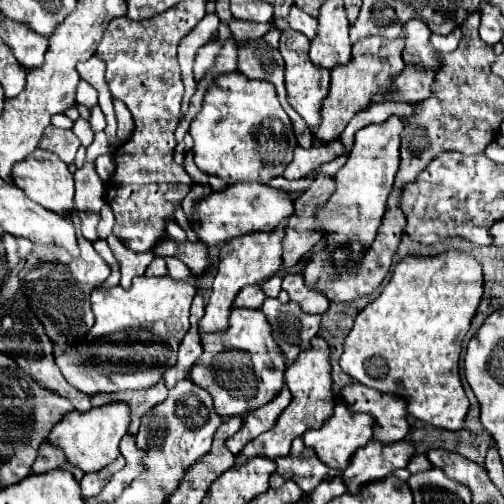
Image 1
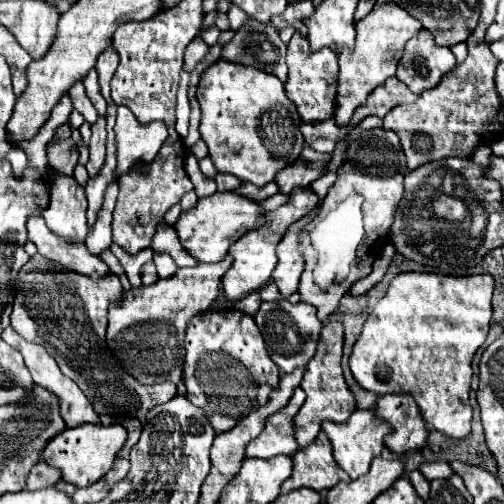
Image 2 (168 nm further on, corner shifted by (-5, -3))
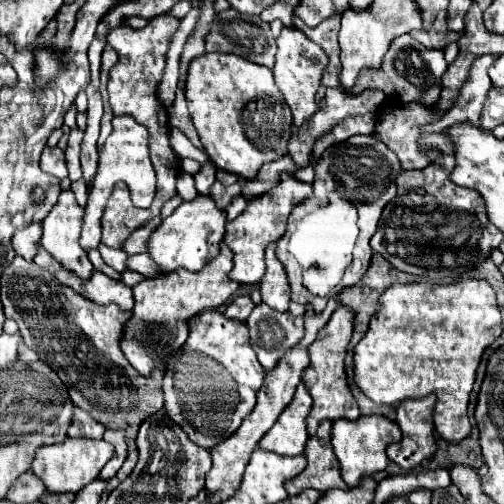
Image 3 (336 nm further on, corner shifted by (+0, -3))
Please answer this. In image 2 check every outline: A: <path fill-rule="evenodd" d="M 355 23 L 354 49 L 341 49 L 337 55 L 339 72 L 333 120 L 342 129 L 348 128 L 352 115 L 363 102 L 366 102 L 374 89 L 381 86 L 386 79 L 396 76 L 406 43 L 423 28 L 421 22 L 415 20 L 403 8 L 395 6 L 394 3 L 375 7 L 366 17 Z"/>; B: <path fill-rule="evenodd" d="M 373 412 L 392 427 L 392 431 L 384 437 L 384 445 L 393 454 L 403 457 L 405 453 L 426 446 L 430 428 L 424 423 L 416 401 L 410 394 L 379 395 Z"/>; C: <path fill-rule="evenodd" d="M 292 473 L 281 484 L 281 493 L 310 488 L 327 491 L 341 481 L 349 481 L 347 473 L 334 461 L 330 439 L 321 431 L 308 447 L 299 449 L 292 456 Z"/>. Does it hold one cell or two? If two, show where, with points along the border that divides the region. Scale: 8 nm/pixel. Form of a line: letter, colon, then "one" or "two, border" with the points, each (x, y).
A: one
B: one
C: one

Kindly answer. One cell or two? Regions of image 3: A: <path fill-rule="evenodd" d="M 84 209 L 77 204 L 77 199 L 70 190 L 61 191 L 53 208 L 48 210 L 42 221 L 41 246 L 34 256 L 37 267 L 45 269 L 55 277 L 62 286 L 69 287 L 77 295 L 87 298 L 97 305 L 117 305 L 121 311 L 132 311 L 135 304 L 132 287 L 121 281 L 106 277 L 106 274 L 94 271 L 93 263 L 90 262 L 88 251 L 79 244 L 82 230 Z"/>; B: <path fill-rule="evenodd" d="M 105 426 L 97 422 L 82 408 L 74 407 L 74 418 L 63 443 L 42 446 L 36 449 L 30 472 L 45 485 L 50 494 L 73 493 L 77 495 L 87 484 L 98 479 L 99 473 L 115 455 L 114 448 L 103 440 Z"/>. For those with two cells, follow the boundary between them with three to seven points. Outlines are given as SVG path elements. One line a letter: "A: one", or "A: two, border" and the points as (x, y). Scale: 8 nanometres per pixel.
A: two, border (41, 245), (64, 269), (82, 280), (87, 280), (93, 270)
B: two, border (67, 437), (85, 437), (102, 439)

